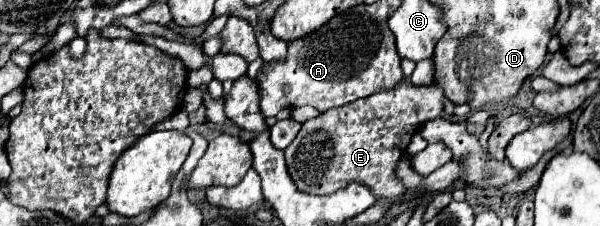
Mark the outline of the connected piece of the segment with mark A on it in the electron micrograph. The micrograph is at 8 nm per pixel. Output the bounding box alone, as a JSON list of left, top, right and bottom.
[257,20,403,120]

